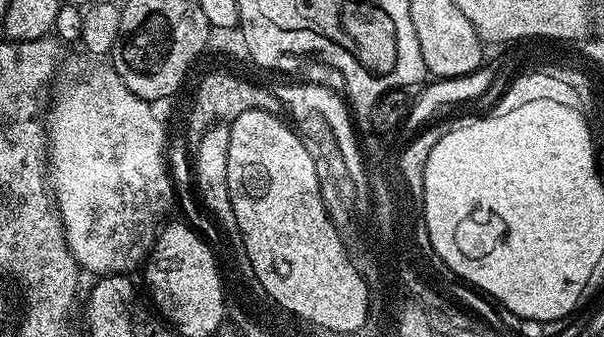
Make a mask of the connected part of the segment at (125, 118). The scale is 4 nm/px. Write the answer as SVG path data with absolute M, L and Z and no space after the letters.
M112 67L93 68L90 72L77 72L65 84L61 96L54 95L47 108L47 135L49 137L49 159L47 161L47 176L51 181L51 191L55 201L58 216L61 218L61 225L65 228L67 246L71 254L76 258L78 265L86 273L94 272L94 277L119 276L122 274L133 274L133 271L144 265L148 255L153 251L153 243L166 223L165 215L169 207L175 204L175 193L173 180L169 176L169 163L165 160L167 147L167 130L158 125L158 119L154 112L154 105L131 94L127 86L118 78Z

